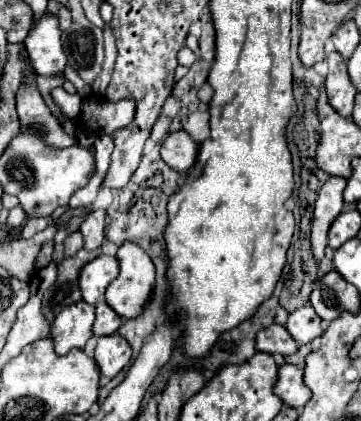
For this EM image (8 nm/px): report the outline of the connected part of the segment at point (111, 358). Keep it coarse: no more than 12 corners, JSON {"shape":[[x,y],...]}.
{"shape":[[123,336],[99,338],[95,362],[101,376],[115,378],[131,360]]}

